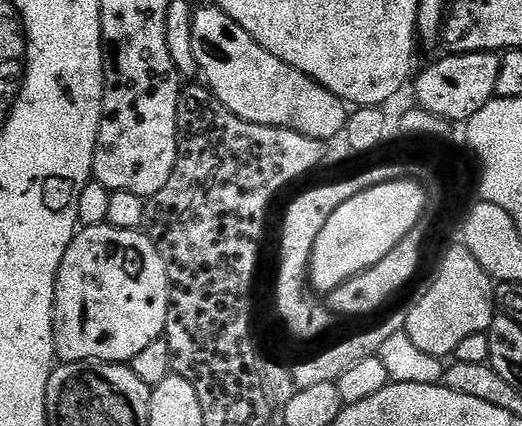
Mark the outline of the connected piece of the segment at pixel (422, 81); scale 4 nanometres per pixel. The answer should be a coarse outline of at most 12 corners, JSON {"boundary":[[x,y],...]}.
{"boundary":[[447,54],[414,77],[418,107],[466,122],[496,99],[499,56]]}

